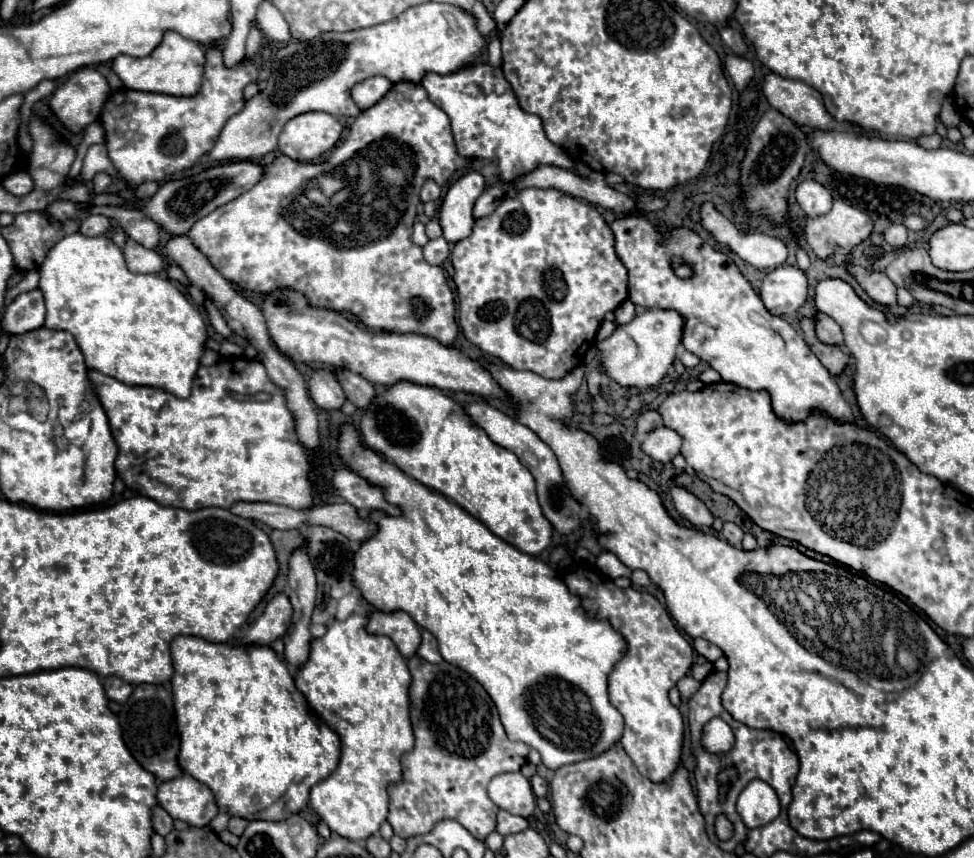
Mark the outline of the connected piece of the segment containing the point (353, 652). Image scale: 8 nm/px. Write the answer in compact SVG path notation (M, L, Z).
M350 615L346 621L328 623L324 637L312 641L308 663L296 673L296 687L306 697L308 705L322 717L322 721L338 733L342 741L342 757L336 771L310 789L310 805L320 819L334 831L352 841L364 841L376 835L388 817L388 785L396 785L402 777L400 757L414 745L410 723L410 671L406 659L396 649L390 637L370 635L364 629L364 615Z

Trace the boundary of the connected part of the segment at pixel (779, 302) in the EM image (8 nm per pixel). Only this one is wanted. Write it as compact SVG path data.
M780 265L770 271L760 287L760 299L772 315L790 315L806 301L804 271L790 265Z

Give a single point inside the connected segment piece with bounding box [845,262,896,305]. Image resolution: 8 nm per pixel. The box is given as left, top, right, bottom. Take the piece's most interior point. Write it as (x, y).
(877, 285)

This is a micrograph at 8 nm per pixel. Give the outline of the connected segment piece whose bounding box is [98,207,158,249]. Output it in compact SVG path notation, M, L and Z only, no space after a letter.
M100 207L98 211L106 217L114 217L122 225L126 235L142 247L154 249L158 245L158 225L142 211L128 207Z

